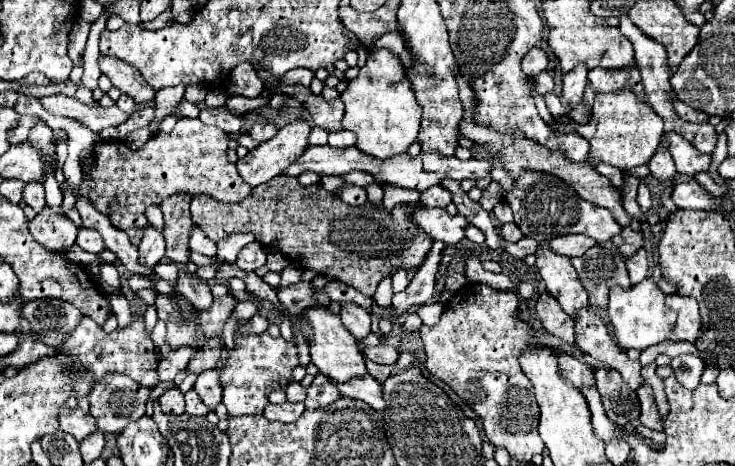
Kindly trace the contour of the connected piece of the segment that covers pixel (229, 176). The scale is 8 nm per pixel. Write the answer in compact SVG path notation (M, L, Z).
M183 117L171 133L159 131L151 135L139 151L131 151L121 141L97 143L91 167L81 163L81 187L71 189L71 185L65 183L65 189L73 191L75 197L89 197L95 209L103 211L117 229L123 229L133 245L139 245L147 229L145 209L149 205L161 205L165 197L177 191L185 191L193 197L205 193L223 203L241 203L251 193L251 187L241 179L237 167L227 161L227 147L229 139L219 127Z

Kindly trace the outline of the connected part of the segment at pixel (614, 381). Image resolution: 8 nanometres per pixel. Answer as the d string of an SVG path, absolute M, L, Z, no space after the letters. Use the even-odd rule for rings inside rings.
M597 369L595 379L607 417L617 425L635 423L639 419L639 399L637 393L623 383L619 371Z

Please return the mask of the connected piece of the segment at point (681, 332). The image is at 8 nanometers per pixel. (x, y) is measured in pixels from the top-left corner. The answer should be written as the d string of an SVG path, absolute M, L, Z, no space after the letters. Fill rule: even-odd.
M669 295L665 299L667 307L671 307L677 313L677 323L673 327L673 341L691 341L695 343L695 339L699 337L699 329L701 329L701 317L699 317L699 309L697 309L697 301L691 297L683 297L683 295Z

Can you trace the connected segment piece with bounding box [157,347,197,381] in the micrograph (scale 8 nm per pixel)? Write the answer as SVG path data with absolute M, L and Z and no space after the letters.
M177 347L175 351L169 351L165 359L159 361L157 373L160 381L171 381L175 375L187 367L191 355L195 355L195 347Z

